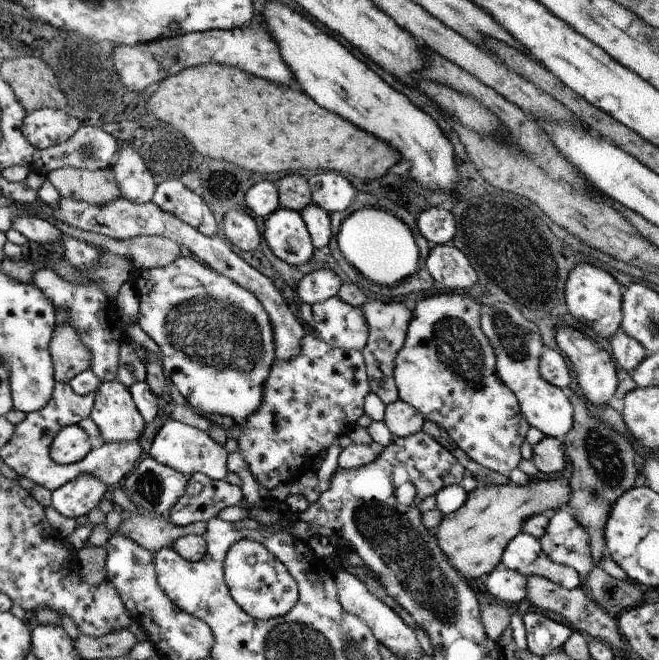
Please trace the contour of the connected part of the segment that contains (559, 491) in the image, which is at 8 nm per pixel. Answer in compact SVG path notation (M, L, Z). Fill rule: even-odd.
M569 476L540 480L530 478L525 486L512 482L505 485L478 485L467 493L466 502L456 512L444 515L440 526L433 532L452 568L471 583L474 578L490 574L500 565L506 546L522 533L522 526L528 518L548 510L562 509L562 506L567 508L571 496Z

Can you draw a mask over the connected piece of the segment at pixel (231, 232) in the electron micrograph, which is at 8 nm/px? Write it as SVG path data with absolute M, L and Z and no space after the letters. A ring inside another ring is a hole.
M230 210L224 216L224 236L240 250L256 250L262 236L254 218L242 210Z

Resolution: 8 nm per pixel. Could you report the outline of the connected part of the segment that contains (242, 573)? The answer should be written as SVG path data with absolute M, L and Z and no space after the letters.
M246 539L232 546L231 552L227 554L224 578L231 597L253 619L263 621L284 616L298 602L299 588L296 581L286 566L258 542Z

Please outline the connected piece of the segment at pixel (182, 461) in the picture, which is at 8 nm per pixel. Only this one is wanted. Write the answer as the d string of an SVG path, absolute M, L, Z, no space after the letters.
M168 419L158 430L152 442L149 456L160 464L182 472L187 478L193 474L206 474L212 479L224 479L228 474L227 453L224 445L217 444L207 433L187 423Z

